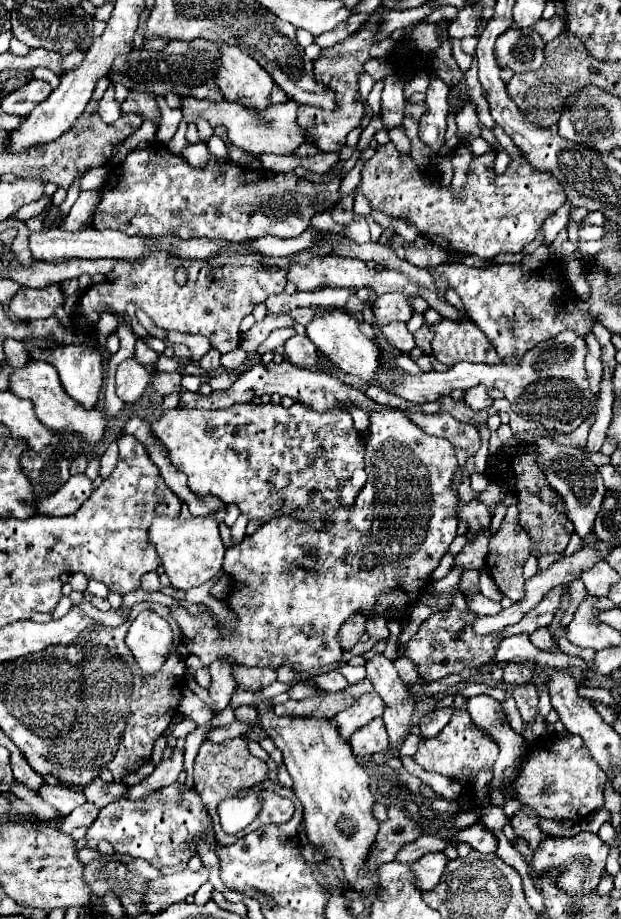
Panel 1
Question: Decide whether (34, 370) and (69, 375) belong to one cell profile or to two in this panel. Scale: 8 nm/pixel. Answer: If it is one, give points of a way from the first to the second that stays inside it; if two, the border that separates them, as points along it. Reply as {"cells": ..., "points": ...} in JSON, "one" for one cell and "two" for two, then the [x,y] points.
{"cells":"two","points":[[31,359],[52,364],[57,370],[61,385],[64,387],[66,394],[76,400],[76,402],[79,402],[84,408],[90,409],[99,406]]}

